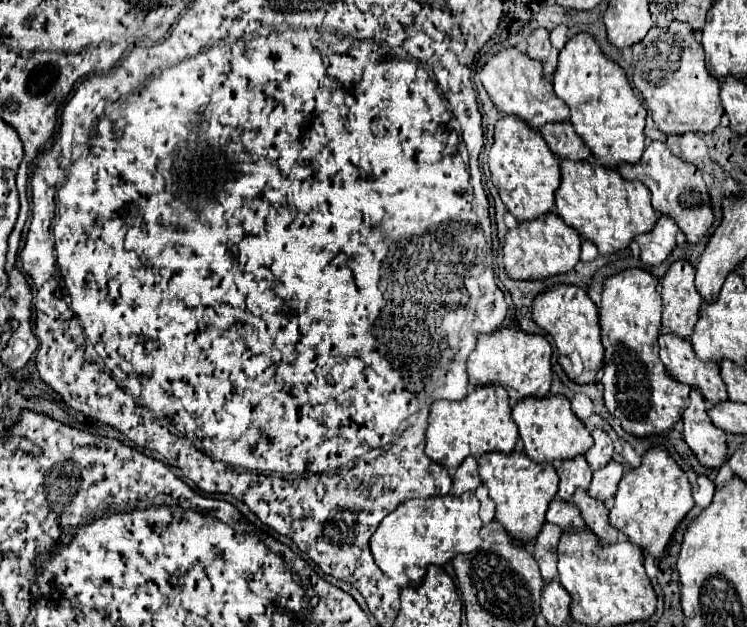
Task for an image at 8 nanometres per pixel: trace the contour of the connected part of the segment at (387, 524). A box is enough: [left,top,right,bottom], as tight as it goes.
[369,494,481,588]

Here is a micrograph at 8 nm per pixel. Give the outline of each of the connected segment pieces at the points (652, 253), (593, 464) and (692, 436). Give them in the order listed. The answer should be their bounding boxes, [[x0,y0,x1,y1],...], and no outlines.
[[637,216,679,266],[585,428,613,472],[683,390,727,468]]

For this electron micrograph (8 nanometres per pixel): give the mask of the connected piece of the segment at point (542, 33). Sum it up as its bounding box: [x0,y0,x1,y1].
[527,28,559,80]

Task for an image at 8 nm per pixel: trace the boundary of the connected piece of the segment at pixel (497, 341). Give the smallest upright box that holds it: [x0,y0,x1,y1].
[467,328,551,400]

